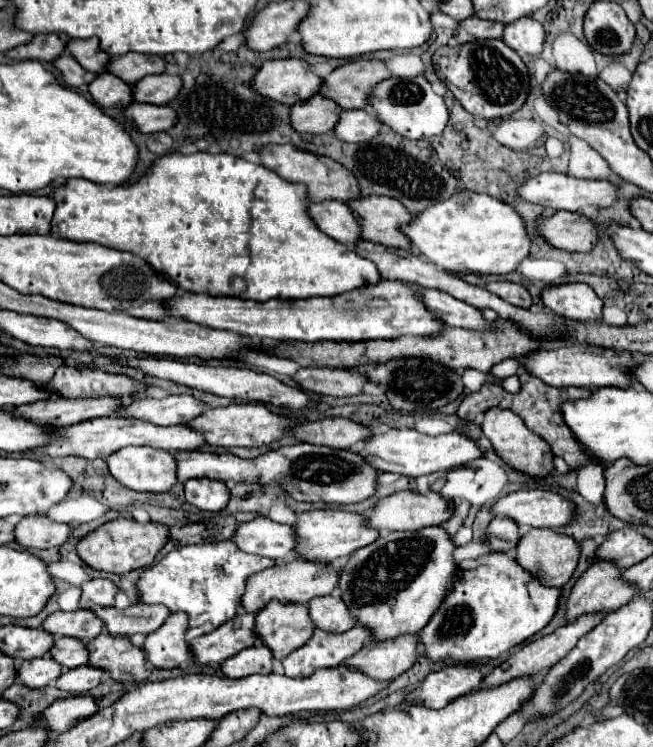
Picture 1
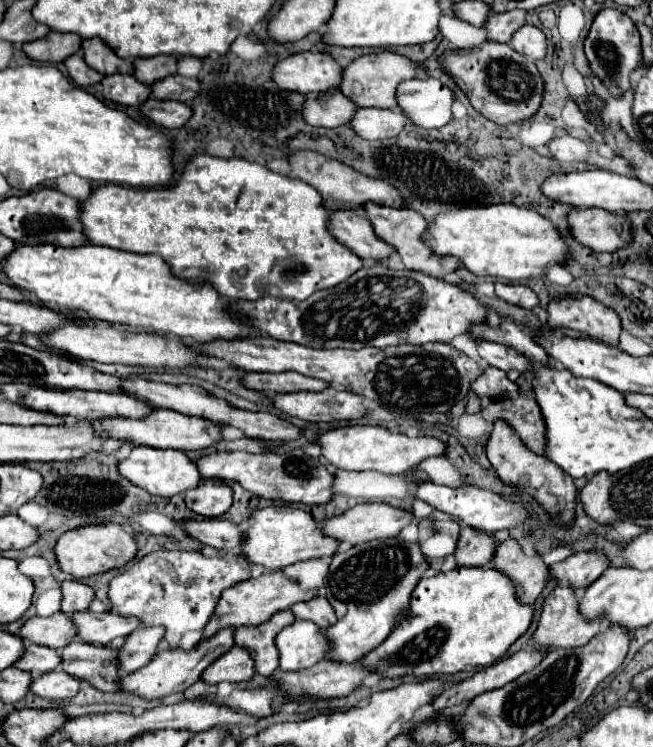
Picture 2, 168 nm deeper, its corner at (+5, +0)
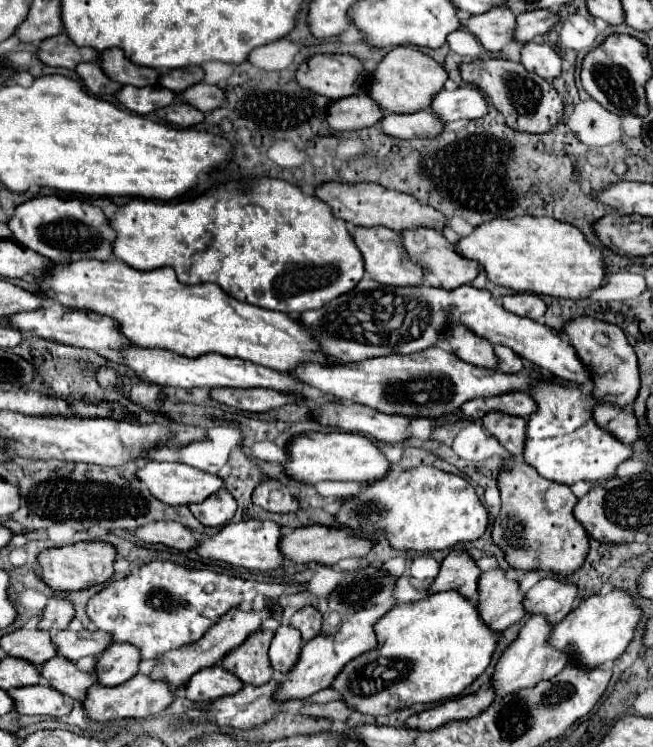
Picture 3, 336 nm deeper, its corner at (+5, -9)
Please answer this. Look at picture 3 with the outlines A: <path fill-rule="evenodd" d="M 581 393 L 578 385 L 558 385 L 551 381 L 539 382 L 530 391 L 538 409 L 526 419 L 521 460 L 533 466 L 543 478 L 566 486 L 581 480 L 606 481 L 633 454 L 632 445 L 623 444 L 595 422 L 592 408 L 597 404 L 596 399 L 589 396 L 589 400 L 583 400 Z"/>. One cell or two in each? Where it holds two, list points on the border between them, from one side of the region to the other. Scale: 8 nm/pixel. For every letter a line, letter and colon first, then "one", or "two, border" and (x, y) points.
A: one

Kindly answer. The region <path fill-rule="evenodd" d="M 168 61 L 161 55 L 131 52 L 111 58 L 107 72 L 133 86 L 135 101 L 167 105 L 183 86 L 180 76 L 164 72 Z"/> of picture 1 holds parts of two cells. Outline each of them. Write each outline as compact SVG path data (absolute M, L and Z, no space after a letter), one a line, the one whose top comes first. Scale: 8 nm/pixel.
M131 52L111 58L107 72L135 86L143 77L164 73L168 61L168 57L161 55Z
M166 72L143 77L133 86L135 101L151 103L151 105L167 105L177 97L183 82L180 76Z

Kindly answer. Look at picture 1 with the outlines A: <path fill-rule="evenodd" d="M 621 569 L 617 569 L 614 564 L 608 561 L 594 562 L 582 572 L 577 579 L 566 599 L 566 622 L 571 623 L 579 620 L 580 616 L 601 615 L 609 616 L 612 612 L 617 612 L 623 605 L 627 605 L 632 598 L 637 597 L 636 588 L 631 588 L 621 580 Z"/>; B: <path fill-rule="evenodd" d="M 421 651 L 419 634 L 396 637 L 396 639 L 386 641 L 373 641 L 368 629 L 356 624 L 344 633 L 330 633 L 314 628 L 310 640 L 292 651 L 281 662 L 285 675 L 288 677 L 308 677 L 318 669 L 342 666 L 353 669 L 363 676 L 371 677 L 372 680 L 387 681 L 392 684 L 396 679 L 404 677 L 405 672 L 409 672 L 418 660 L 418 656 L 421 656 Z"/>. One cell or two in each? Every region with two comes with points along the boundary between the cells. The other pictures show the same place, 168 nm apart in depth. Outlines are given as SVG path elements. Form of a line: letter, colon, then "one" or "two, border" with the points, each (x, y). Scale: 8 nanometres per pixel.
A: one
B: two, border (371, 641), (367, 641), (344, 660), (341, 663), (342, 665)

